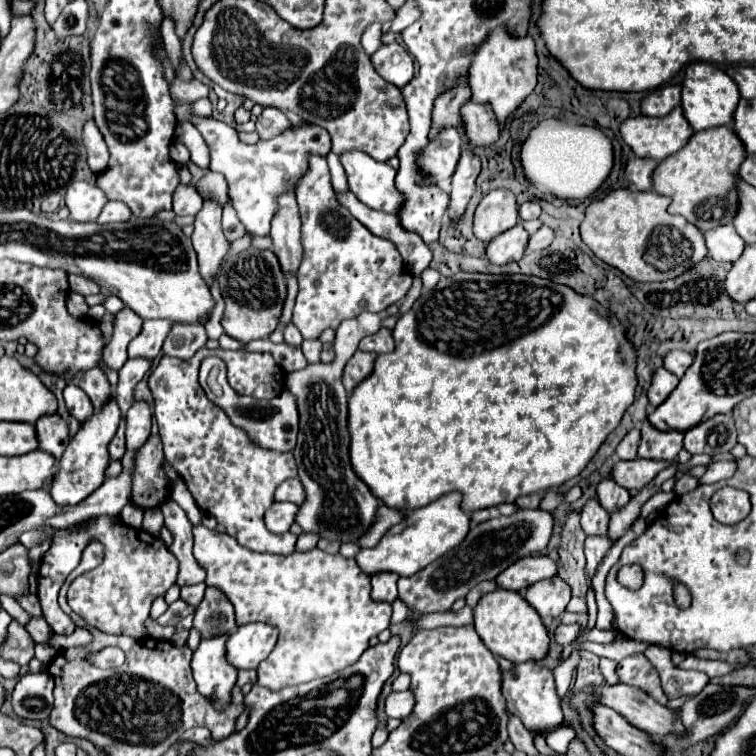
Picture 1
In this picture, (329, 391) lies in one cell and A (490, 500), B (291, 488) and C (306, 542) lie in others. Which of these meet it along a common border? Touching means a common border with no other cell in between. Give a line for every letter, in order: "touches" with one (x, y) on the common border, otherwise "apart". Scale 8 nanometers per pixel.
A: touches (349, 455)
B: touches (304, 489)
C: touches (312, 533)

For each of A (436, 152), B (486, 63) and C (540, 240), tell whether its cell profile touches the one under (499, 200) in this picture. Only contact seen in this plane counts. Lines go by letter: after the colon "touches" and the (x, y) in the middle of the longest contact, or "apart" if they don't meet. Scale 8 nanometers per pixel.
A: apart
B: apart
C: apart

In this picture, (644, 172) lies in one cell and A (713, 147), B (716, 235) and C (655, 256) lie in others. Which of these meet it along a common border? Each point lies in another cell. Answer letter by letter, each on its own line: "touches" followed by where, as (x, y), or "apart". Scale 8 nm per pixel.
A: touches (652, 174)
B: apart
C: touches (640, 190)

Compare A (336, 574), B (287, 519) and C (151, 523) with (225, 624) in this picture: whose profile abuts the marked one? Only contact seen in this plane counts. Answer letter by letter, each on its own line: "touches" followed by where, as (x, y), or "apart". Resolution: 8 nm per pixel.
A: touches (228, 599)
B: apart
C: apart

